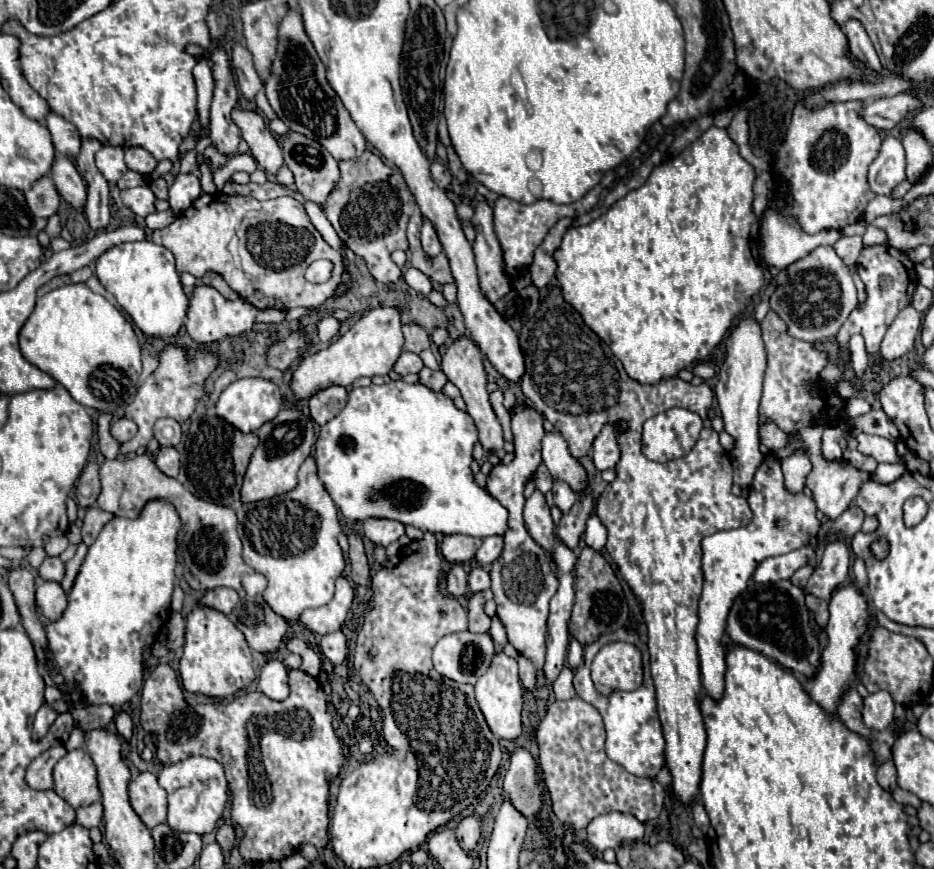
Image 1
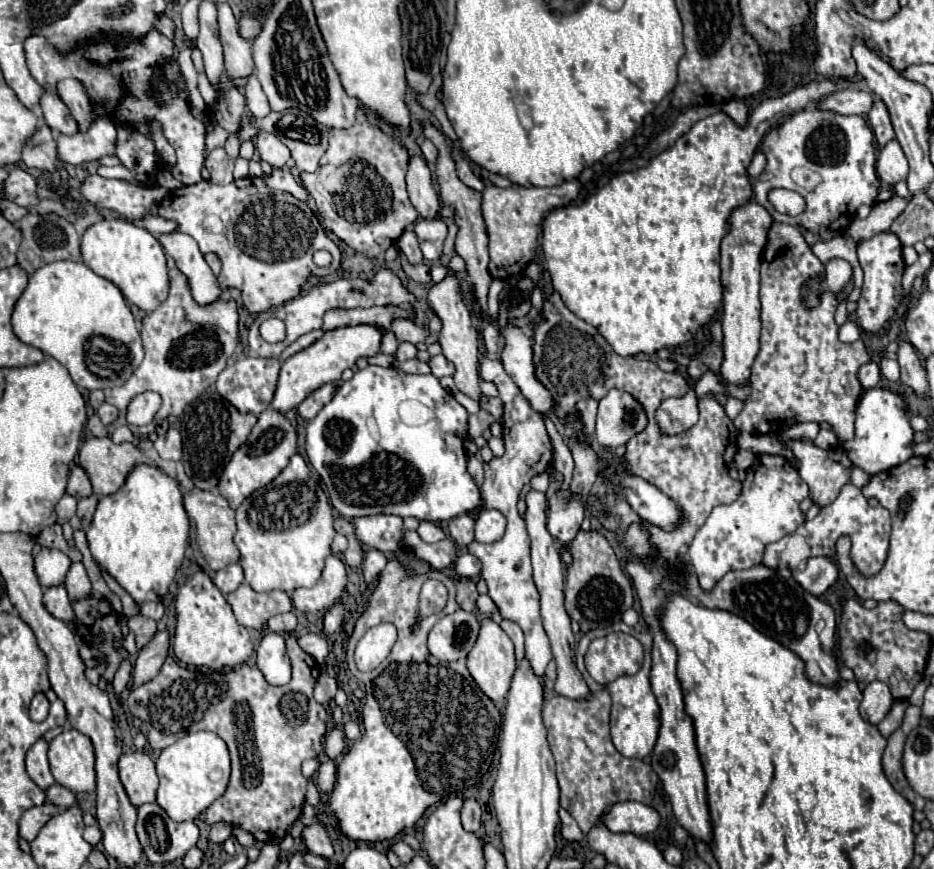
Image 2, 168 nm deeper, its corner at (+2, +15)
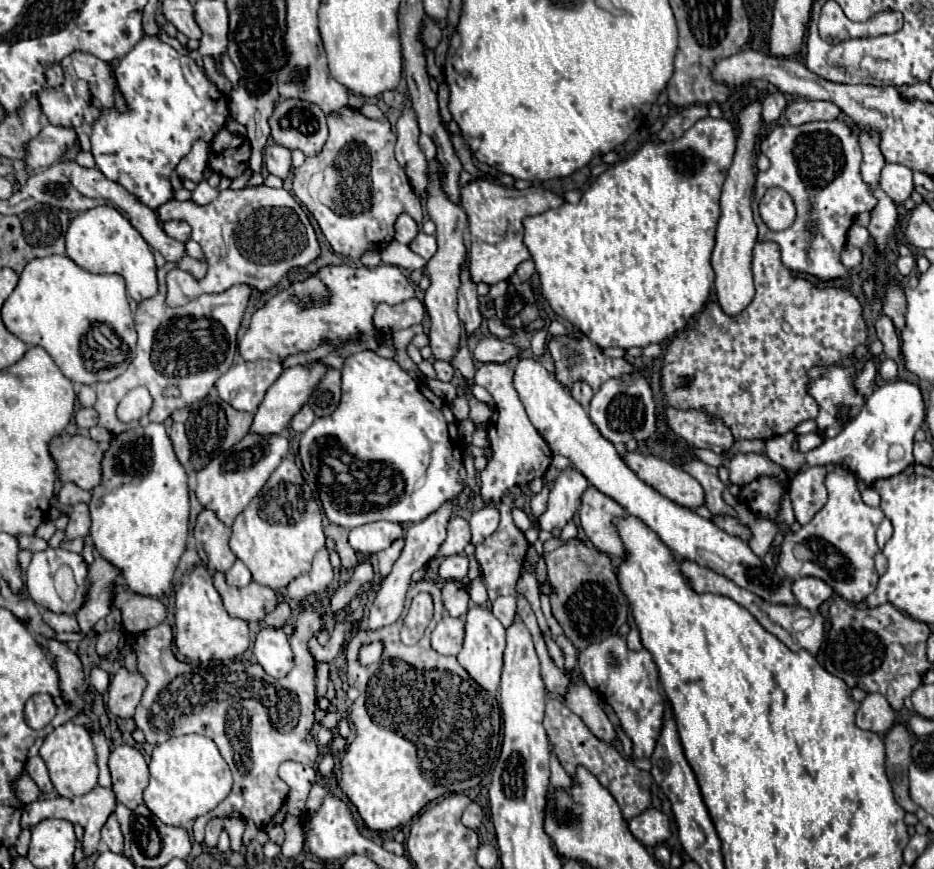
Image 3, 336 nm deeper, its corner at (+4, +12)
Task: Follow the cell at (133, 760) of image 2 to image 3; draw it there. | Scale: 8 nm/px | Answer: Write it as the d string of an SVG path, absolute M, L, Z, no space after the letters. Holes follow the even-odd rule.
M120 744L110 752L108 768L110 768L112 792L116 800L130 810L142 804L142 792L148 786L148 778L150 778L144 756L136 748L128 744Z

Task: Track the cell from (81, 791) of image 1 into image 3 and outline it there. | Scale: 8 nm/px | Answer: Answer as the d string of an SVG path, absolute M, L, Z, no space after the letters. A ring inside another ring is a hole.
M62 724L54 728L40 746L40 758L44 760L52 784L56 792L64 798L80 796L84 792L90 792L98 784L98 766L96 766L96 750L90 738L90 732L84 726L78 724Z

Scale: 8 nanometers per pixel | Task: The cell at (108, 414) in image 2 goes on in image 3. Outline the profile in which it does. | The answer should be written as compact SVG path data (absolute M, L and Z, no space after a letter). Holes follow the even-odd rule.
M84 408L84 410L78 410L74 414L74 422L78 428L92 428L98 424L96 420L96 410L94 408Z

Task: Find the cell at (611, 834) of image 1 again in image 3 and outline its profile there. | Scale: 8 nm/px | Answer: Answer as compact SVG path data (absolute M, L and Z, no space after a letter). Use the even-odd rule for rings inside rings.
M656 808L644 810L640 816L632 818L628 822L630 832L644 844L644 846L656 846L660 842L666 842L672 832L670 832L670 820L666 814L662 814Z

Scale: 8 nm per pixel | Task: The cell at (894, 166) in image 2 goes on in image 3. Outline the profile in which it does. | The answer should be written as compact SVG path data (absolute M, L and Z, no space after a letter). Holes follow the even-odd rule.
M886 164L882 170L880 186L896 204L904 204L914 192L912 170L904 168L902 164Z

